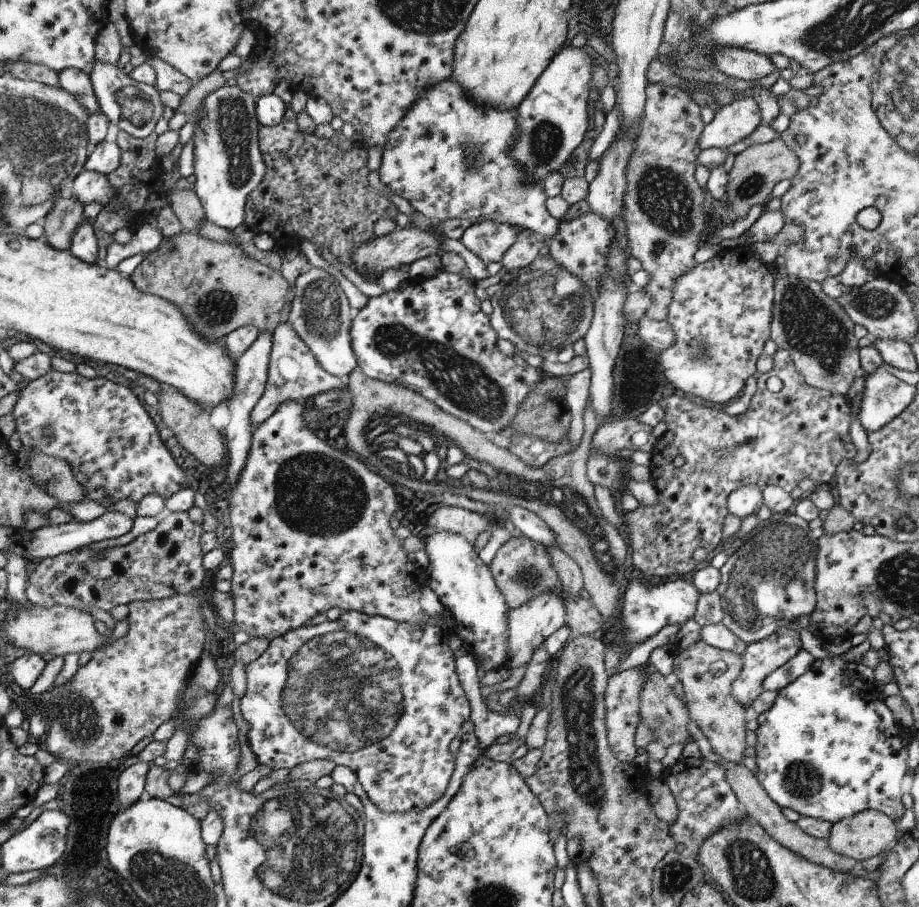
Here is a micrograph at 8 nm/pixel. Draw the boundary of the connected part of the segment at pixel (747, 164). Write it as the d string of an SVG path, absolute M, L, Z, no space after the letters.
M781 137L768 144L752 144L735 156L733 167L728 172L728 188L726 188L728 206L732 208L730 215L734 221L744 219L750 208L756 204L765 206L771 199L770 194L774 186L784 179L792 179L800 168L798 156L784 144Z

